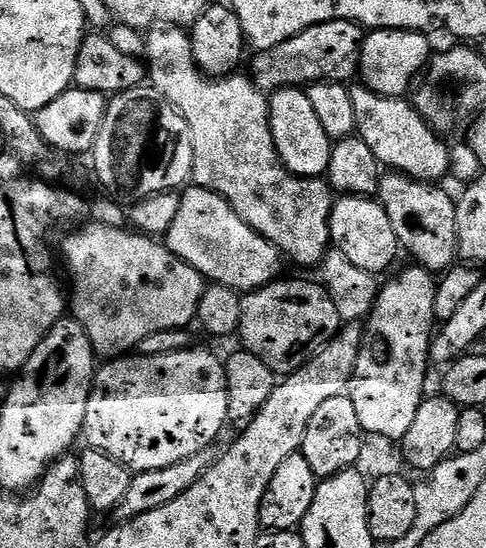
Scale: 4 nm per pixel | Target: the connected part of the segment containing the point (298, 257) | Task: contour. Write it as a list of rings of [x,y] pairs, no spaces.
[[[154,27],[145,34],[148,81],[155,93],[171,105],[188,123],[192,135],[193,184],[223,197],[268,243],[275,245],[287,262],[317,267],[331,248],[330,215],[336,197],[325,180],[316,177],[297,177],[282,166],[276,143],[270,131],[270,103],[267,94],[249,76],[231,75],[211,79],[199,69],[192,55],[190,35],[182,27]]]

